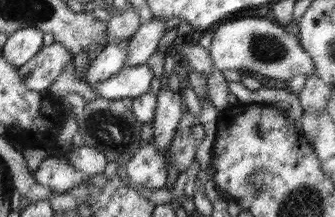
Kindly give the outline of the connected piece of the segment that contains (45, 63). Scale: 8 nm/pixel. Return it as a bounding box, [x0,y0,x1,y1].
[18,42,74,93]

